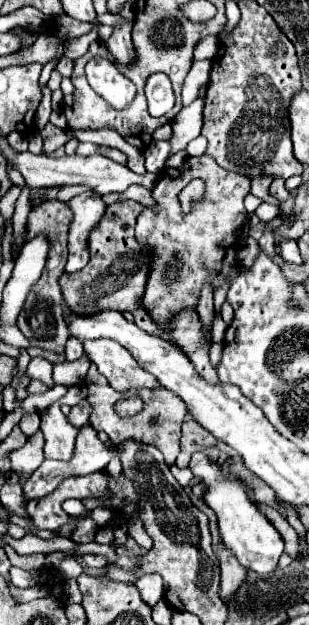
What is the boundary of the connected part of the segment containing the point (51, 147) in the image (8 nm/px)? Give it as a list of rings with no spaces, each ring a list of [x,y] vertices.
[[[47,124],[41,130],[41,136],[43,136],[43,152],[51,154],[57,148],[61,148],[73,134],[71,134],[71,130],[61,130],[61,128],[53,126],[53,124]]]

